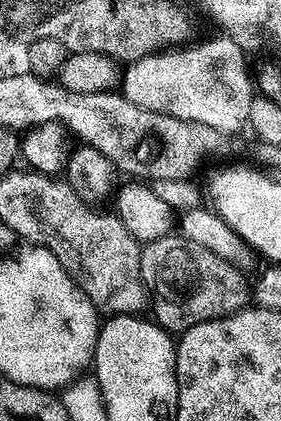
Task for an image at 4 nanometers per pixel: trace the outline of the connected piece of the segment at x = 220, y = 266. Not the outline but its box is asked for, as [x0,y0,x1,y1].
[141,234,251,334]

